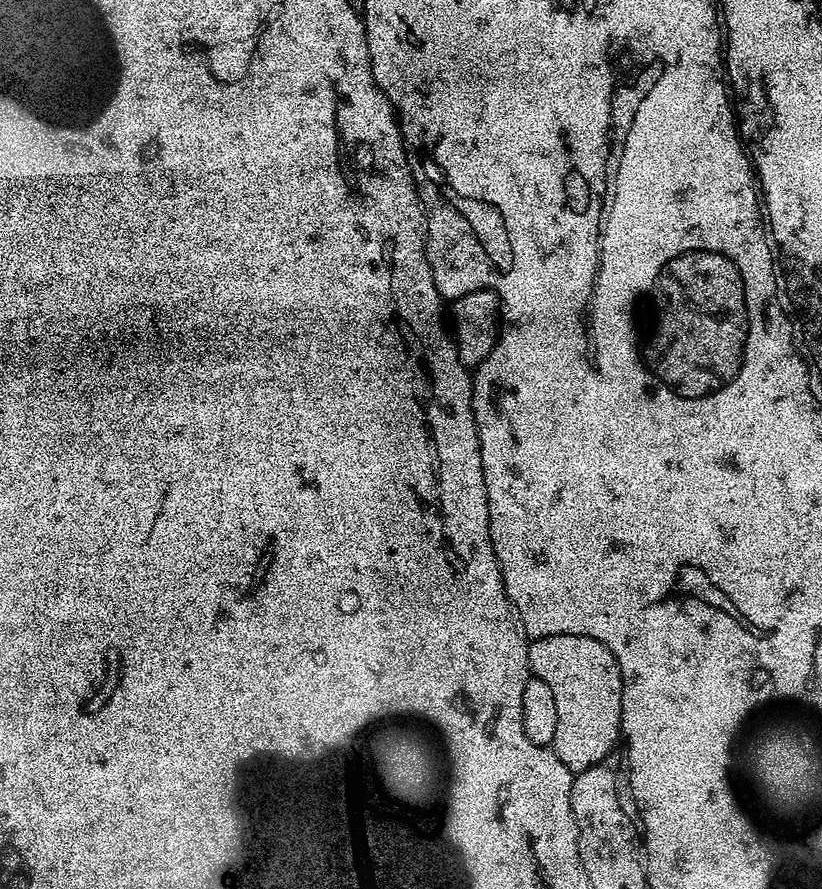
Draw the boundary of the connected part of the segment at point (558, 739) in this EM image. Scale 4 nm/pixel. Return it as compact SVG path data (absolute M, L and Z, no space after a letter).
M560 633L532 640L528 645L529 671L550 686L554 692L556 710L556 733L552 749L561 762L574 774L585 772L590 766L603 761L613 753L612 749L620 740L621 694L623 680L621 668L613 652L597 639L584 633Z

